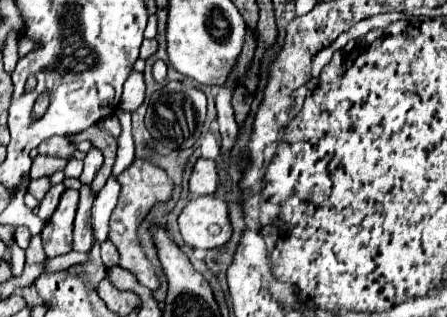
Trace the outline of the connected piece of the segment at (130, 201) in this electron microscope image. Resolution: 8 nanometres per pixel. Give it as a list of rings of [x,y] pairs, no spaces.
[[[136,159],[124,173],[118,175],[118,181],[122,185],[122,191],[120,191],[120,199],[118,199],[118,205],[110,217],[110,241],[118,247],[120,251],[120,267],[132,271],[136,275],[136,279],[148,287],[148,289],[156,289],[158,287],[158,277],[154,273],[154,267],[148,263],[148,259],[144,257],[142,249],[140,249],[140,243],[138,243],[138,237],[136,237],[136,227],[138,223],[144,219],[144,215],[150,211],[150,207],[158,201],[168,201],[172,197],[172,181],[166,177],[166,173],[158,167],[154,167],[152,163],[148,161],[142,161],[142,159]]]

